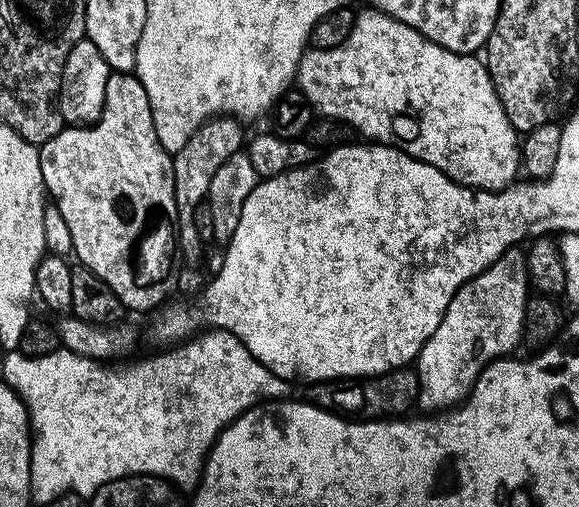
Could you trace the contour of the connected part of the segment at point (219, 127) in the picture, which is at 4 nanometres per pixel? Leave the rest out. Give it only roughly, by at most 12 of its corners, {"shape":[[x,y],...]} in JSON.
{"shape":[[211,117],[173,157],[180,256],[200,263],[195,207],[242,152],[242,122]]}

